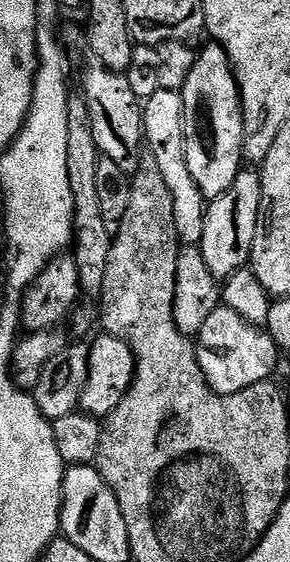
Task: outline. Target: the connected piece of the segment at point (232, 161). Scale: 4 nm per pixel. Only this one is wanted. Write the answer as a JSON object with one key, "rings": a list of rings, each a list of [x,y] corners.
{"rings":[[[208,44],[208,49],[199,49],[193,71],[189,71],[189,79],[185,79],[182,87],[183,95],[183,134],[185,135],[185,159],[189,163],[189,175],[197,183],[204,198],[220,197],[237,179],[243,160],[243,108],[239,97],[239,84],[235,78],[235,70],[231,68],[229,59],[220,45]]]}

